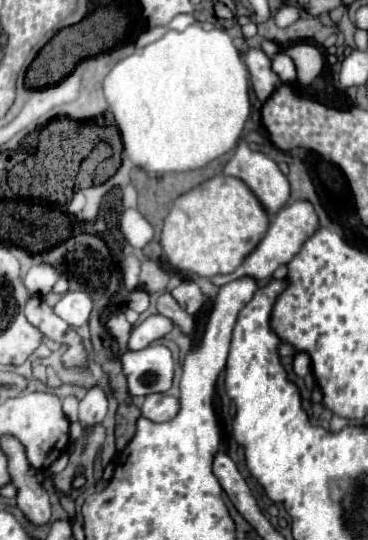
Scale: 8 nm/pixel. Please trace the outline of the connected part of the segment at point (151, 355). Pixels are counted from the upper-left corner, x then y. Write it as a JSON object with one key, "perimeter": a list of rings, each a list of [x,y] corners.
{"perimeter":[[[149,345],[139,351],[127,349],[121,363],[131,395],[163,393],[171,387],[173,357],[165,345]]]}

